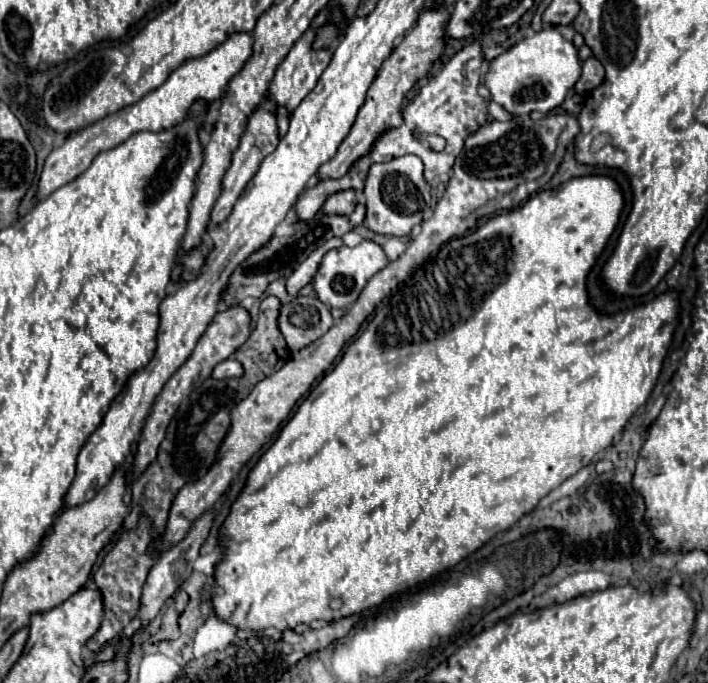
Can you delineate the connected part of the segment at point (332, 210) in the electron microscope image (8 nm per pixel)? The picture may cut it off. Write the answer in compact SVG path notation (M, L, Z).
M353 189L347 191L339 191L327 197L327 201L323 203L323 213L327 215L351 215L353 209L357 207L357 197Z

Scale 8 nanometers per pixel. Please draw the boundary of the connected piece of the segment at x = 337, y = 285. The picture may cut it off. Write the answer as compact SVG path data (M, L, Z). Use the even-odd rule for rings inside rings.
M363 241L357 247L343 245L339 249L331 249L321 259L321 265L319 265L319 269L313 277L313 289L325 305L335 307L335 309L347 309L351 303L357 301L357 297L363 291L365 283L377 271L381 271L387 263L389 263L389 259L387 259L385 251L375 241Z

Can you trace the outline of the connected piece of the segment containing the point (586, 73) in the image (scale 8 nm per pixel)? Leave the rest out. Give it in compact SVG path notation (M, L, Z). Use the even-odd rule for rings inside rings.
M589 57L587 61L583 61L583 67L581 67L581 77L579 81L575 83L575 93L577 95L585 95L589 93L593 87L599 87L605 79L605 69L601 67L601 63L593 57Z

